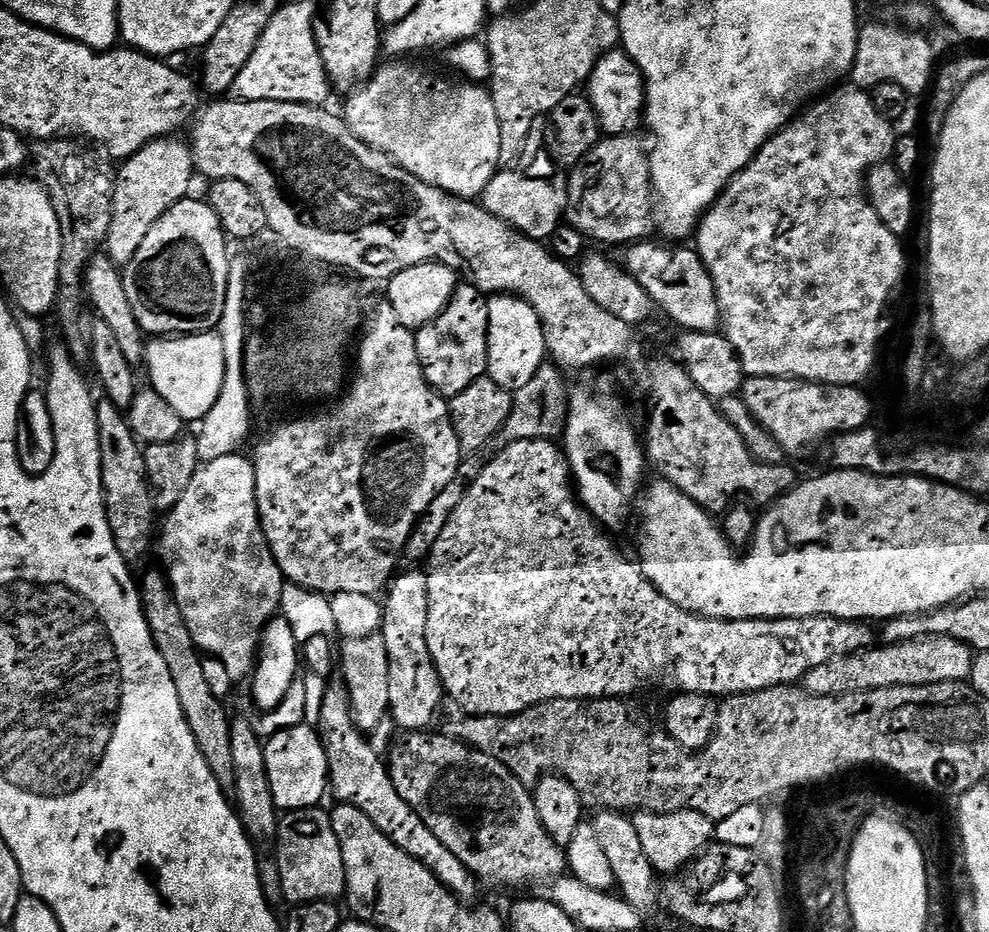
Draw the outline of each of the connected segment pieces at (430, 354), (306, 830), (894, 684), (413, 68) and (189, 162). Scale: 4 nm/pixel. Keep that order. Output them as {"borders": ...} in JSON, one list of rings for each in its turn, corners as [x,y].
{"borders":[[[[461,283],[442,314],[415,333],[418,361],[429,386],[445,398],[462,394],[488,370],[488,300],[472,284]]],[[[320,806],[298,809],[279,821],[274,861],[281,876],[281,894],[292,906],[339,901],[348,887],[338,834],[334,834],[331,815],[322,809]]],[[[949,636],[876,646],[855,656],[831,660],[804,675],[803,691],[811,696],[845,696],[883,688],[925,688],[931,684],[959,684],[972,675],[973,649]]],[[[388,64],[384,69],[381,67],[374,78],[347,97],[349,100],[344,116],[348,119],[348,132],[376,151],[386,154],[393,165],[405,168],[422,182],[452,196],[469,197],[470,180],[480,165],[490,166],[492,170],[501,167],[500,126],[491,91],[476,82],[456,80],[435,76],[416,64]]],[[[180,138],[153,140],[145,148],[129,156],[119,165],[114,190],[114,214],[110,222],[110,234],[106,255],[117,266],[133,263],[146,234],[172,206],[193,190],[194,161],[192,149]]]]}

